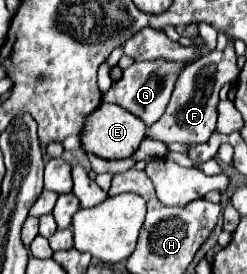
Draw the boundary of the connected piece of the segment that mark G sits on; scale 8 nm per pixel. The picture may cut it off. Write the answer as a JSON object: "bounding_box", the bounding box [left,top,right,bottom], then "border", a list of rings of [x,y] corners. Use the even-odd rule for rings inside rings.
{"bounding_box":[104,60,190,126],"border":[[[146,60],[146,62],[136,62],[130,68],[124,70],[122,80],[114,82],[112,88],[104,94],[106,102],[114,102],[122,106],[124,110],[132,112],[140,120],[144,120],[146,126],[152,126],[166,110],[166,104],[172,96],[174,84],[178,80],[178,72],[190,62],[170,62],[170,60]]]}

